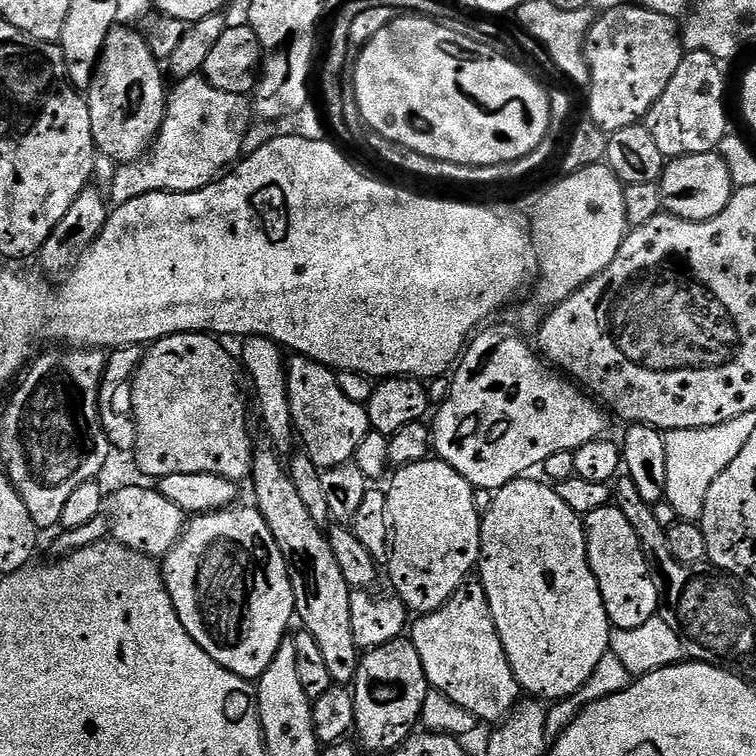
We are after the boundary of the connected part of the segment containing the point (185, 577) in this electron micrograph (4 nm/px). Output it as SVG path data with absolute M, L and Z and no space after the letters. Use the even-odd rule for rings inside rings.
M233 506L222 512L196 514L184 525L180 540L162 560L164 585L174 602L174 610L182 626L226 670L238 674L249 682L259 681L261 674L274 662L274 654L289 635L288 627L294 624L296 599L282 550L266 526L260 509L255 506Z

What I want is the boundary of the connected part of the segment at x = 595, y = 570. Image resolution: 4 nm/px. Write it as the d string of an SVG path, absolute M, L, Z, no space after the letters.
M615 506L594 510L584 520L584 537L590 570L602 590L602 602L606 602L606 614L613 629L634 630L658 615L662 608L660 585L650 574L638 534L630 526L626 514Z

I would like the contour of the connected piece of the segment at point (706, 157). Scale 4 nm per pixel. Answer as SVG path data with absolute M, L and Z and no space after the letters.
M719 151L669 159L658 183L663 211L667 215L693 222L702 222L722 214L734 191L732 175Z

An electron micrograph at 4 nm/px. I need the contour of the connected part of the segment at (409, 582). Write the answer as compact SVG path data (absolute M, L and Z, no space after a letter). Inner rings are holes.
M429 458L422 462L414 462L413 464L396 468L395 471L391 473L390 481L391 480L392 485L386 488L388 518L390 521L390 551L386 557L386 563L388 563L388 576L392 579L391 591L400 597L401 602L408 607L409 613L423 614L433 612L441 608L441 606L466 583L469 577L471 577L468 576L471 572L473 575L473 573L477 571L480 562L480 522L482 519L481 509L479 507L476 509L477 493L474 491L472 483L466 478L462 478L462 474L458 474L458 470L454 470L444 460L439 458Z

